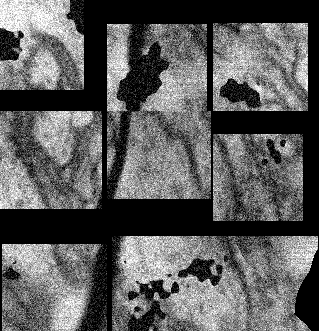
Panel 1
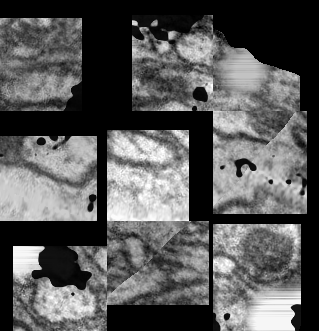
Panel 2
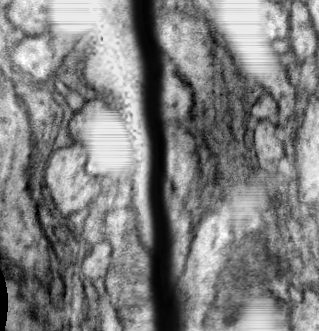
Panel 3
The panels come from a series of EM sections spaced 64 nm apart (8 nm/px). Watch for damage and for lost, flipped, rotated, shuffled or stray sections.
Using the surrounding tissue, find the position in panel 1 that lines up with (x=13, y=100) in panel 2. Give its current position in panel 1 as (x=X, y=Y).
(x=152, y=31)

